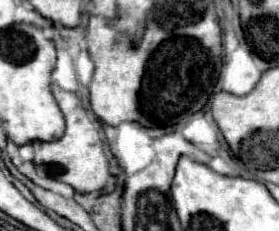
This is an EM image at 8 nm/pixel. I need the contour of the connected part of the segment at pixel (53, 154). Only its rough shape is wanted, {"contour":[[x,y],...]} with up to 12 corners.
{"contour":[[53,84],[67,130],[33,142],[33,162],[83,192],[109,178],[101,132],[73,92]]}

